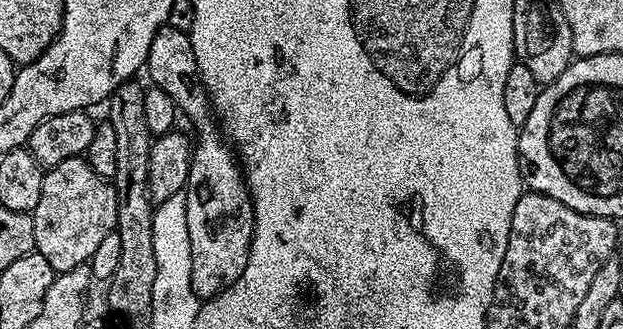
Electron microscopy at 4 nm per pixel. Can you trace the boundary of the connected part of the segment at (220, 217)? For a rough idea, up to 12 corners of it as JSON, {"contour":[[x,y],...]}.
{"contour":[[189,34],[152,37],[144,71],[199,131],[184,194],[192,289],[244,273],[250,190],[212,114]]}

